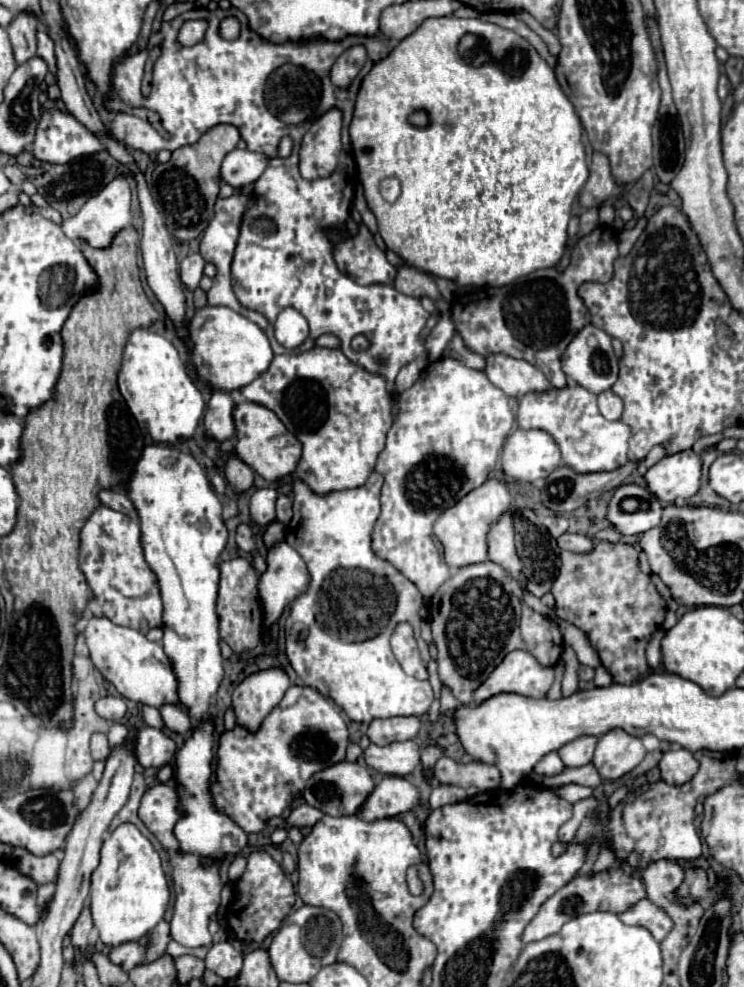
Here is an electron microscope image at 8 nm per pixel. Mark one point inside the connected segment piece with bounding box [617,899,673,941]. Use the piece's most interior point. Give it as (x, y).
(644, 913)

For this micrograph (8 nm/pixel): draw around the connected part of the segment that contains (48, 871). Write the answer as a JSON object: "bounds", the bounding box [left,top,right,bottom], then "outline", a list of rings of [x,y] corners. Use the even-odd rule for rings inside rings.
{"bounds":[13,847,59,885],"outline":[[[15,847],[13,859],[15,859],[15,867],[19,869],[19,873],[25,873],[25,877],[33,879],[37,885],[55,881],[55,877],[57,877],[59,861],[51,853],[37,857],[37,855],[31,855],[29,851],[21,849],[21,847]]]}

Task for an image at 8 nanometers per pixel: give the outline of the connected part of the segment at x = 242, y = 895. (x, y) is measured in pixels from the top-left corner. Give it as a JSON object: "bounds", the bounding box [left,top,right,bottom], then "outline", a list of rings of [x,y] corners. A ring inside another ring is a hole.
{"bounds":[229,851,295,943],"outline":[[[255,851],[247,857],[247,869],[235,881],[235,899],[229,907],[229,927],[233,937],[245,943],[263,943],[273,935],[291,907],[295,905],[295,887],[281,865],[265,851]]]}

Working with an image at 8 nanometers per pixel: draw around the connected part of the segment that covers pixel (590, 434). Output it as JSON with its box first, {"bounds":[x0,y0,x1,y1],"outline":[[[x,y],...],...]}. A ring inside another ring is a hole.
{"bounds":[517,387,631,473],"outline":[[[585,387],[551,389],[547,393],[527,393],[519,401],[517,423],[521,429],[547,431],[561,449],[563,465],[575,473],[613,471],[627,465],[627,441],[631,431],[621,421],[607,421],[599,411],[599,395],[589,393]]]}

